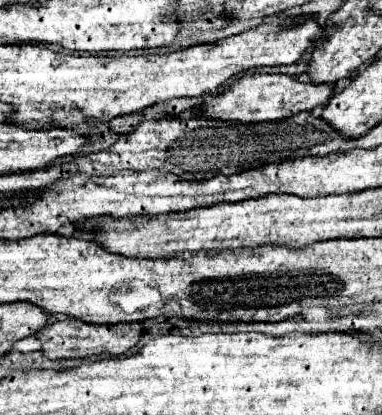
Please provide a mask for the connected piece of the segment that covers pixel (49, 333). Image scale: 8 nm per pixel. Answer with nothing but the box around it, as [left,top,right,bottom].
[38,319,144,359]

